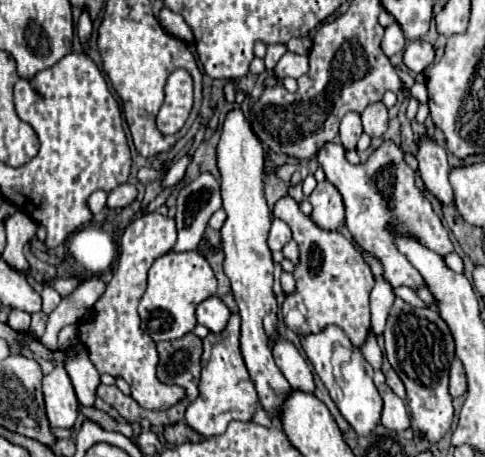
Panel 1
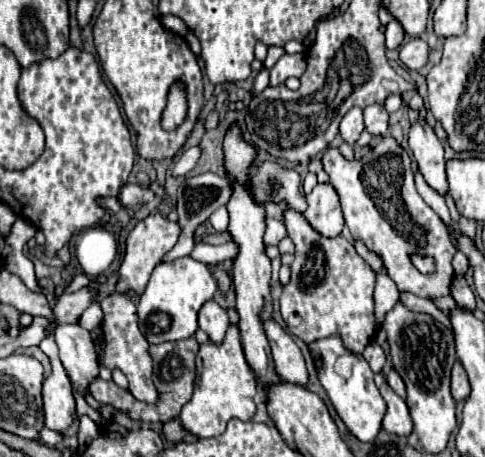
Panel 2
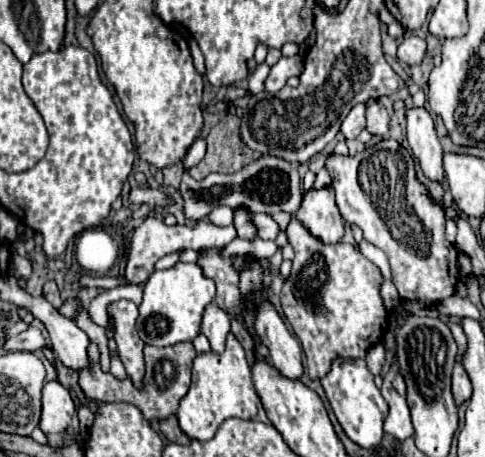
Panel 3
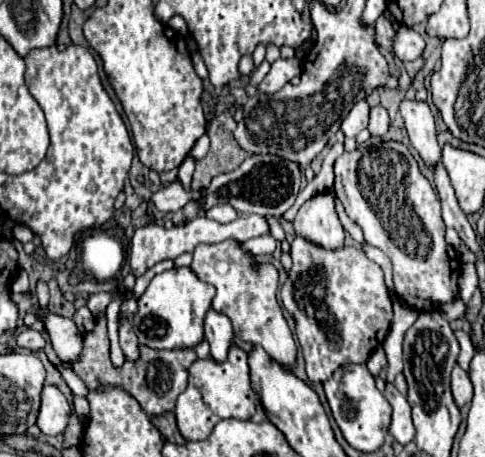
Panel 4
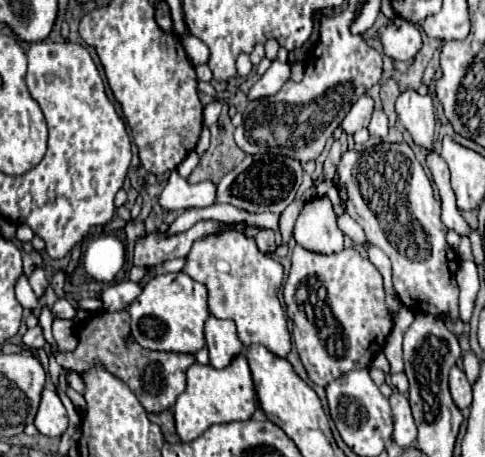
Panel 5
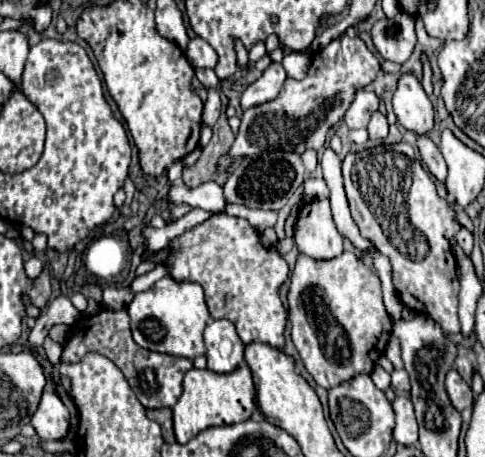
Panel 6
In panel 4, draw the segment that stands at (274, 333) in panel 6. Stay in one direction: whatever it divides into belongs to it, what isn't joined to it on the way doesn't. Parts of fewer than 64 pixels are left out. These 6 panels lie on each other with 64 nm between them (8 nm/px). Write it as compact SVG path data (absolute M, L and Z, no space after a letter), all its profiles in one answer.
M226 240L220 244L200 244L194 250L192 270L200 276L200 280L216 288L212 308L232 320L236 334L244 342L262 346L282 368L294 370L298 348L276 300L278 270L272 264L262 264L260 270L254 270L252 256L240 250L236 240Z

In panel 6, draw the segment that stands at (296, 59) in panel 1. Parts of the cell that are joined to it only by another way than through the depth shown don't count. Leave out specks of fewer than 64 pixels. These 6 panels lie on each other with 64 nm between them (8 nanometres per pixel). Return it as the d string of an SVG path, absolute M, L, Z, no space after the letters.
M272 62L264 70L264 74L242 92L242 96L240 96L242 108L250 108L256 104L264 104L268 100L274 100L282 88L284 80L286 80L284 66L278 62Z

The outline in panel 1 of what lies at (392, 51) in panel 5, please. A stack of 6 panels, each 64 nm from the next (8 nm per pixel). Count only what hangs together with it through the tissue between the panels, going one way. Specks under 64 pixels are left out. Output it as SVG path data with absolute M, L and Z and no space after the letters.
M414 40L404 50L404 64L412 72L424 72L434 60L434 46L426 40Z

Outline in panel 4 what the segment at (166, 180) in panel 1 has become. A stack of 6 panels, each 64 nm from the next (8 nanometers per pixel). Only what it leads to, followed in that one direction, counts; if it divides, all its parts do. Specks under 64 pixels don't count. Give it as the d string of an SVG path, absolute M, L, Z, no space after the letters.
M204 134L202 138L198 138L198 140L196 140L194 148L190 150L190 156L192 156L194 160L200 160L200 158L208 152L208 148L210 148L210 142L208 142L208 136Z

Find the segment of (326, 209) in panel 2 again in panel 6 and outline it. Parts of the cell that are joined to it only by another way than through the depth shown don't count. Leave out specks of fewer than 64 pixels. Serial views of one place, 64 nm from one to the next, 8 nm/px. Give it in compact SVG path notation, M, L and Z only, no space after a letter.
M328 198L300 206L294 242L300 252L316 260L330 260L342 254L344 238L336 230Z

